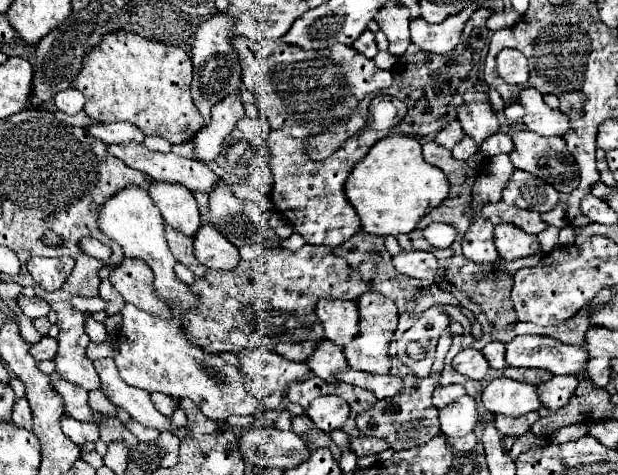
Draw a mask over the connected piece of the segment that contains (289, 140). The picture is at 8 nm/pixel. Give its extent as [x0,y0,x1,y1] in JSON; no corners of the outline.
[234,37,392,247]

